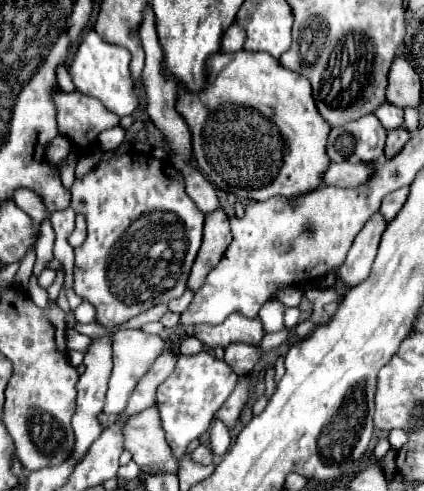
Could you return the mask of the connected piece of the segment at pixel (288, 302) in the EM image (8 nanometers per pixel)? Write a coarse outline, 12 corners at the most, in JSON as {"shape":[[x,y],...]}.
{"shape":[[299,287],[277,292],[277,299],[285,307],[297,307],[303,296]]}

